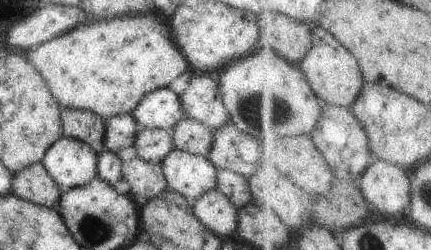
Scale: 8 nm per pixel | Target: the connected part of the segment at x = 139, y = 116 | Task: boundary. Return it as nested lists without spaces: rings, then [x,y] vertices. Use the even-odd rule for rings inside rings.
[[[169,88],[147,93],[132,109],[131,115],[140,128],[157,128],[172,131],[186,113],[181,107],[179,94]]]

